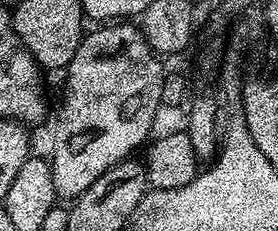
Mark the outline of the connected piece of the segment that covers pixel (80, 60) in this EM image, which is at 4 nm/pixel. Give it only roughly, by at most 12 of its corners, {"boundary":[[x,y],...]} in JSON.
{"boundary":[[140,26],[88,32],[63,71],[58,196],[154,134],[167,68]]}

